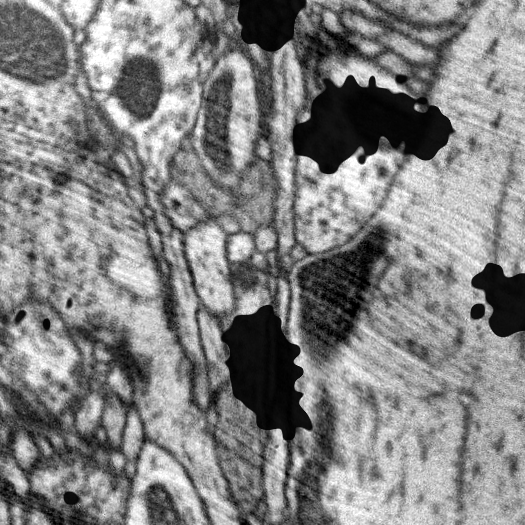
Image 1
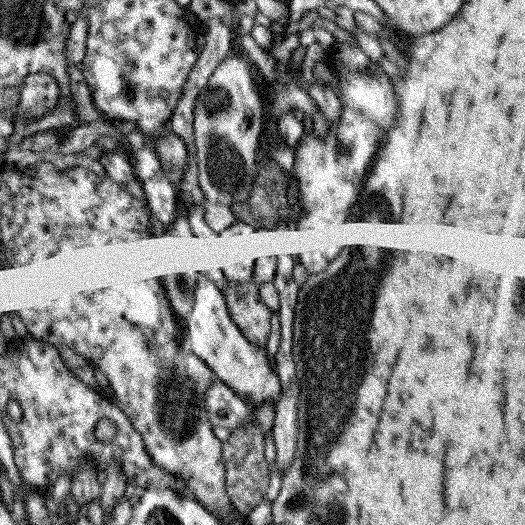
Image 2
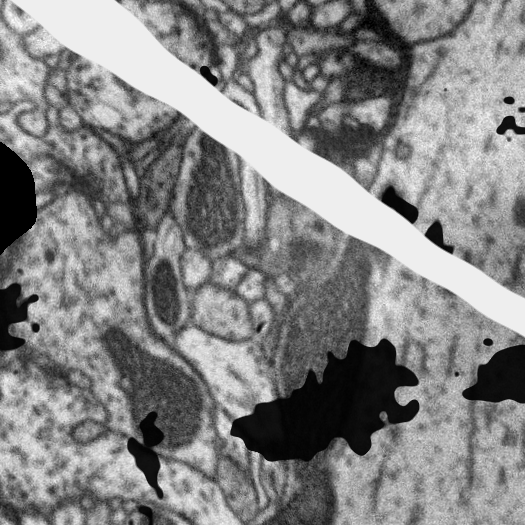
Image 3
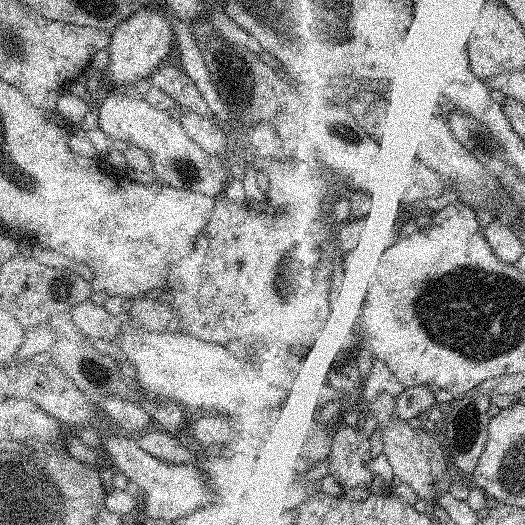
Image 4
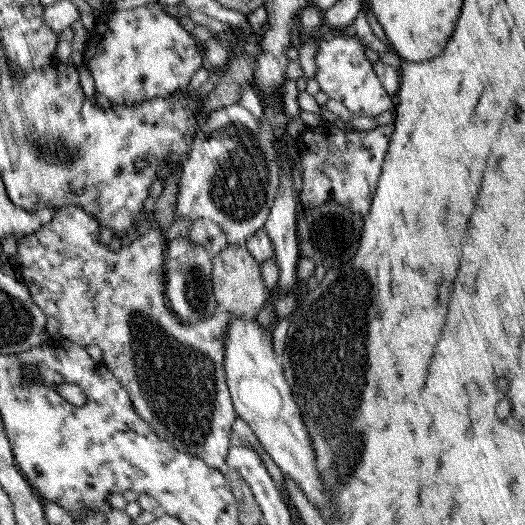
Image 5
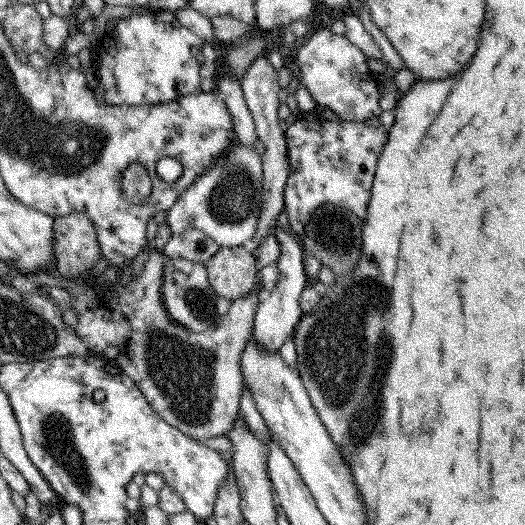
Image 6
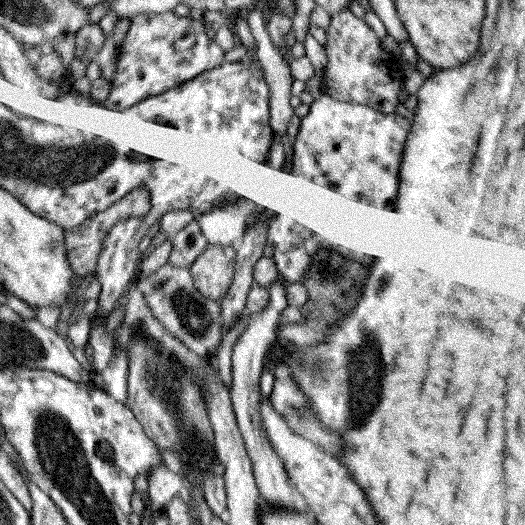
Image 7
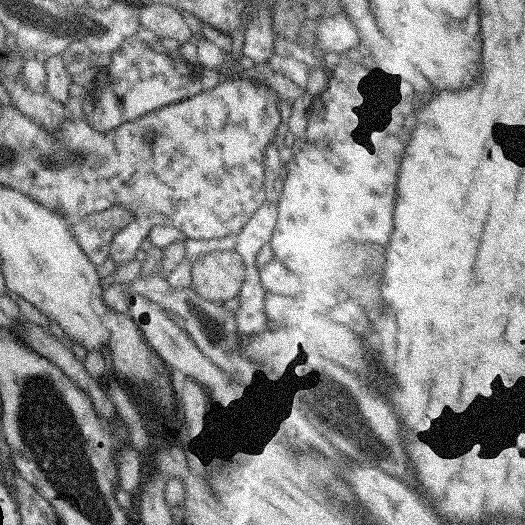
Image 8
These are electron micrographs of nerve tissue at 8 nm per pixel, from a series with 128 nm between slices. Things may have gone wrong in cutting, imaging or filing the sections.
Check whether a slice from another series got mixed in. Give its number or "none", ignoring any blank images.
4

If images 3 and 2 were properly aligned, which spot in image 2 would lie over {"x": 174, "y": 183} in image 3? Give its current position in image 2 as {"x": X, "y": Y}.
{"x": 185, "y": 152}

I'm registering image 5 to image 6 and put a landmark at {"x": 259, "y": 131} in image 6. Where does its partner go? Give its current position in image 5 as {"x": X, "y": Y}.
{"x": 270, "y": 126}

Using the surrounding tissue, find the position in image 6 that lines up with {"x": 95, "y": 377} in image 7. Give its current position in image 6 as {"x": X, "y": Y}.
{"x": 106, "y": 363}

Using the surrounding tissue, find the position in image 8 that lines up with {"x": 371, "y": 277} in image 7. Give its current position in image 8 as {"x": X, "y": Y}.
{"x": 378, "y": 244}

